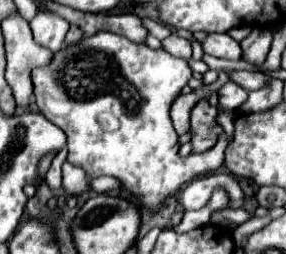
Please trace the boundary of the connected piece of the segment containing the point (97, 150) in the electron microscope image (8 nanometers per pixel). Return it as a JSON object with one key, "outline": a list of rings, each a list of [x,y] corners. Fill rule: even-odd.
{"outline":[[[99,32],[99,34],[93,34],[93,36],[83,36],[83,40],[71,44],[71,46],[63,46],[57,54],[53,54],[51,62],[47,66],[41,66],[41,68],[35,68],[31,72],[31,78],[33,78],[33,96],[35,96],[35,104],[39,108],[39,112],[51,120],[53,124],[57,124],[65,134],[67,134],[67,148],[69,148],[69,156],[67,160],[73,164],[73,166],[79,166],[87,172],[89,178],[97,178],[97,176],[113,176],[121,182],[121,188],[127,190],[129,194],[137,196],[141,200],[141,204],[149,210],[149,212],[159,212],[159,208],[165,204],[167,198],[175,196],[183,186],[187,186],[191,180],[199,178],[199,176],[205,176],[205,174],[211,174],[211,172],[217,172],[221,166],[223,166],[223,152],[227,148],[227,136],[221,134],[217,144],[205,152],[205,156],[199,156],[199,154],[189,154],[189,156],[179,156],[179,136],[173,128],[173,122],[171,122],[171,116],[169,116],[169,110],[171,110],[171,104],[175,102],[175,98],[181,94],[181,88],[189,82],[191,78],[191,70],[187,66],[185,60],[181,58],[173,58],[169,52],[165,52],[163,48],[159,50],[151,50],[147,44],[135,44],[123,36],[117,36],[117,34],[111,34],[111,32]]]}

